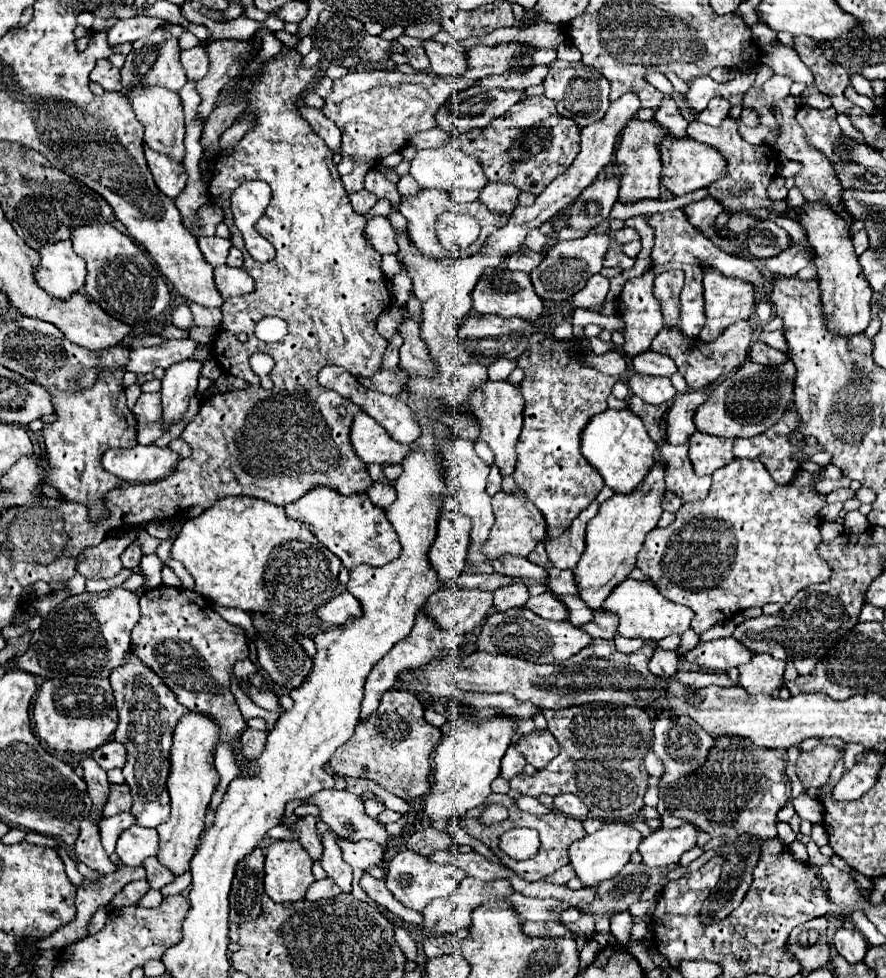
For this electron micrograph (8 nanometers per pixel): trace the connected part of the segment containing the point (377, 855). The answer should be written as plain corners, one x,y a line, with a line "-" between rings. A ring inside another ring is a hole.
338,840
342,848
344,860
362,872
368,868
384,862
384,848
372,840
360,840
360,842
350,842
350,840

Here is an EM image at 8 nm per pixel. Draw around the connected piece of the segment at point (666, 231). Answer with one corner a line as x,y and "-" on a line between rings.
674,210
674,212
664,212
664,214
654,214
648,218
650,226
656,230
656,240
654,240
654,248
652,248
652,264
654,266
664,266
668,262
678,262
678,264
692,264
692,266
706,266
706,268
716,268
720,270
724,276
732,276
732,278
742,278
750,284
754,284
756,288
762,286
772,286
774,278
766,280
762,276
762,272
758,270
758,266
752,260
728,254
724,250
720,250
714,242
710,242
710,238
706,238
702,232
698,232
686,218
686,214
682,210

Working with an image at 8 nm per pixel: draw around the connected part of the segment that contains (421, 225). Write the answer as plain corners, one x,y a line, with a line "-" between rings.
420,190
416,196
400,198
400,214
408,220
408,234
422,254
444,258
444,248
436,238
436,216
452,208
452,198
446,190

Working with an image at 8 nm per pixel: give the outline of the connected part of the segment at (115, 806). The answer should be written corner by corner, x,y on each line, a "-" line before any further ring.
112,784
108,802
104,806
104,816
116,816
120,812
128,812
130,806
132,806
130,788
126,784

